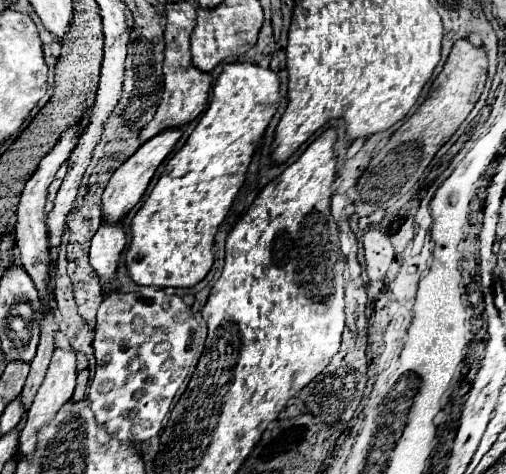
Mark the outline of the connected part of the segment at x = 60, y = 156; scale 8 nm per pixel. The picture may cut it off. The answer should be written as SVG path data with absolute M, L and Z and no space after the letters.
M82 120L80 124L72 126L70 130L66 130L62 134L62 140L42 158L38 170L26 182L24 192L20 196L20 202L18 202L18 222L16 222L16 242L18 242L18 250L20 250L20 256L22 256L22 266L26 268L26 272L30 272L30 278L32 278L36 290L40 292L40 298L42 298L42 304L44 306L52 298L52 260L50 260L50 240L48 240L44 204L46 204L46 196L48 196L48 186L52 184L56 170L68 160L68 156L70 156L72 148L76 146L76 140L78 140L84 124L86 124L86 120Z

